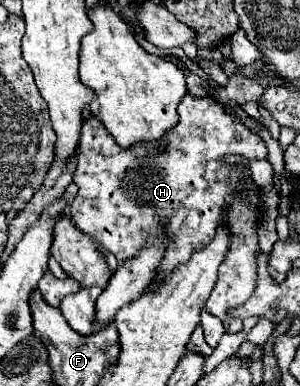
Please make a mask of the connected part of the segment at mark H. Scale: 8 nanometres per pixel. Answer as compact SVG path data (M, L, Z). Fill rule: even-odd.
M188 94L188 96L182 100L182 104L178 106L178 114L180 114L178 126L174 126L174 128L166 134L166 144L168 144L166 150L160 150L162 144L158 144L158 148L150 148L150 150L148 150L148 148L130 148L130 150L118 148L118 144L114 144L114 140L110 140L110 134L106 134L106 128L102 128L102 126L98 124L98 120L94 120L94 118L86 120L84 126L82 126L82 134L80 134L78 168L76 168L76 172L74 172L74 182L78 184L78 194L76 194L76 198L72 200L72 204L70 204L70 214L72 214L74 224L76 224L84 234L92 236L104 250L112 252L112 254L118 258L118 262L128 260L130 256L134 256L134 254L142 248L142 244L146 244L146 240L148 240L150 236L160 236L160 234L166 232L168 238L170 238L170 242L168 242L166 254L164 254L164 258L162 258L162 262L160 262L160 266L158 266L158 274L160 274L160 276L166 276L172 268L176 268L178 264L184 264L186 260L190 260L190 252L204 248L204 244L208 244L208 242L214 238L218 220L220 220L220 218L226 218L228 224L232 224L232 246L230 246L230 252L228 252L226 260L220 264L220 274L218 274L216 286L214 286L214 290L212 290L212 294L210 294L210 298L208 298L208 302L206 302L206 306L204 306L206 312L210 312L210 314L214 314L214 316L218 316L220 320L226 322L226 320L228 320L226 310L232 308L232 306L244 304L244 300L248 300L248 296L254 292L254 284L256 284L256 254L258 254L258 236L256 236L256 228L258 228L258 222L260 222L260 196L258 196L258 186L254 186L254 184L252 184L248 190L242 190L244 178L248 176L248 168L246 168L246 166L242 166L242 164L230 166L230 164L224 164L220 158L222 158L224 154L240 154L242 158L250 158L250 160L252 160L252 158L266 158L268 150L266 150L266 144L262 142L262 138L260 138L258 134L250 132L242 122L238 122L236 118L232 118L232 116L226 112L224 104L220 104L216 98L210 98L210 96L206 96L206 98L194 98L194 96ZM232 188L240 188L240 190L242 190L240 196L242 196L244 200L240 200L238 196L234 196L234 194L232 194Z

